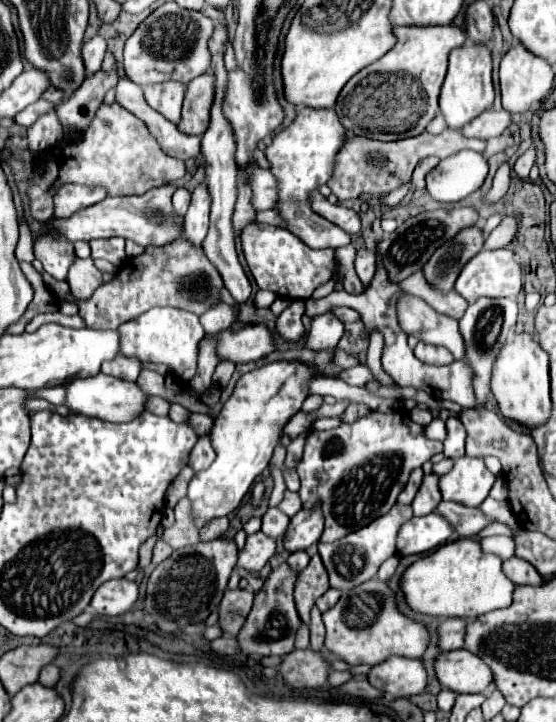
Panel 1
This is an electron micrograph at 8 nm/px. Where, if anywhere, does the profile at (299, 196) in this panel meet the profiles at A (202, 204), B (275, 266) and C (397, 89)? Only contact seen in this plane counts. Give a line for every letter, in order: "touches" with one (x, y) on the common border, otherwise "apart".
A: apart
B: touches (306, 243)
C: touches (341, 121)

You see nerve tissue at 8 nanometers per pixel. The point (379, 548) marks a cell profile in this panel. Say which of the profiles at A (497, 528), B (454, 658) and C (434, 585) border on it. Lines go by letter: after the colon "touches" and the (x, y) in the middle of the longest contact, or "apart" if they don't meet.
A: apart
B: apart
C: apart

